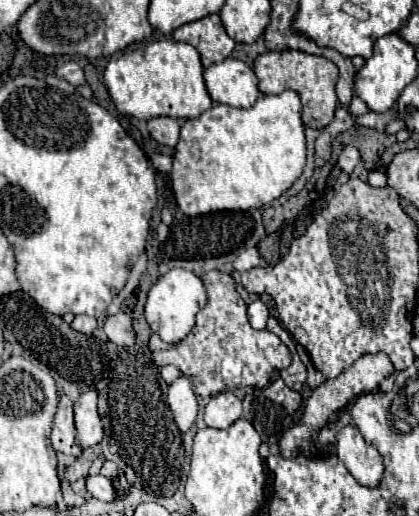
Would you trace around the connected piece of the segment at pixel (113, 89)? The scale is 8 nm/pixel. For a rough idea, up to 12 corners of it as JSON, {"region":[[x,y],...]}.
{"region":[[162,39],[112,57],[124,115],[196,119],[212,107],[200,55]]}

